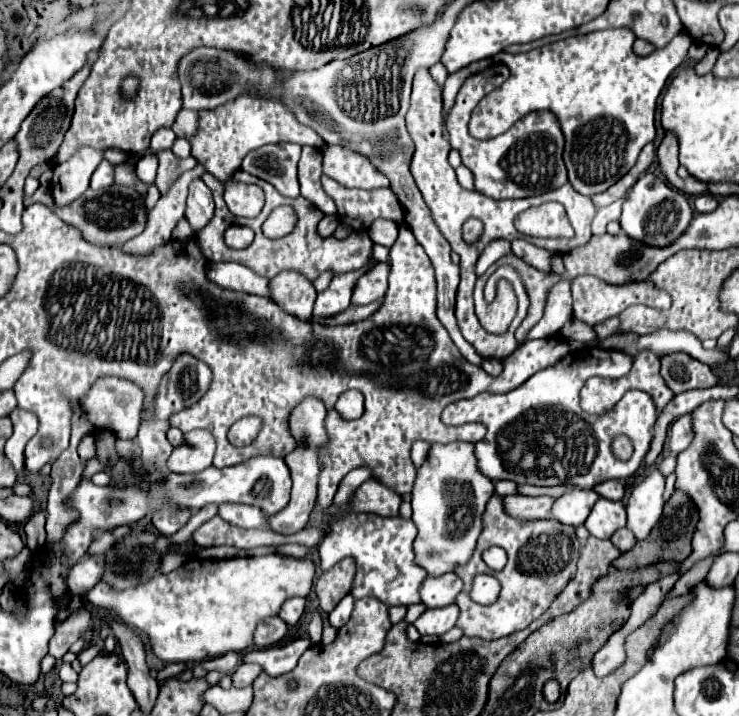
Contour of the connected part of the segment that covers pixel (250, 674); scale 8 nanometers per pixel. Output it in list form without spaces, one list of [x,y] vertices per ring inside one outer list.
[[[241,663],[235,673],[231,675],[233,679],[233,687],[247,687],[255,681],[255,677],[261,673],[261,665],[255,665],[255,663]]]

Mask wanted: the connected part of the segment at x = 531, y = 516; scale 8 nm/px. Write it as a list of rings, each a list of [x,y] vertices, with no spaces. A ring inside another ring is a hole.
[[[523,495],[503,497],[505,513],[509,513],[509,517],[519,521],[547,519],[551,505],[553,505],[551,497],[523,497]]]

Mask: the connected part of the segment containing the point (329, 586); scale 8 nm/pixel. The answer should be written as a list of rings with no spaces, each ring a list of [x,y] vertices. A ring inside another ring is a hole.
[[[347,557],[317,579],[315,591],[319,597],[319,605],[325,613],[331,613],[335,609],[335,605],[351,591],[355,573],[357,573],[355,559]]]

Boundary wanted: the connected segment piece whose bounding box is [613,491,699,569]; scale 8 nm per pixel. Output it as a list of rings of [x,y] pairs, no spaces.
[[[675,491],[671,495],[671,499],[665,503],[665,513],[659,521],[659,525],[653,527],[651,535],[645,541],[637,541],[637,545],[633,549],[629,549],[629,553],[621,553],[613,565],[617,569],[637,569],[643,565],[651,565],[655,561],[663,561],[663,559],[675,559],[675,561],[683,561],[691,555],[691,537],[695,533],[695,525],[699,521],[699,513],[697,513],[697,505],[693,505],[693,499],[683,493],[683,491]]]

